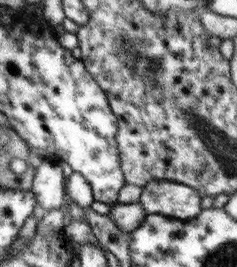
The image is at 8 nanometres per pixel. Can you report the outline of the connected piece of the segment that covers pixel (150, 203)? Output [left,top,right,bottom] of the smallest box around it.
[139,180,202,220]

